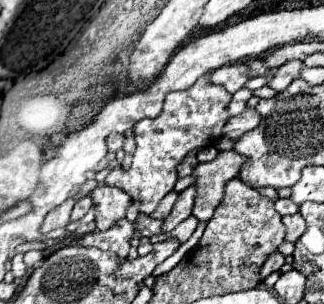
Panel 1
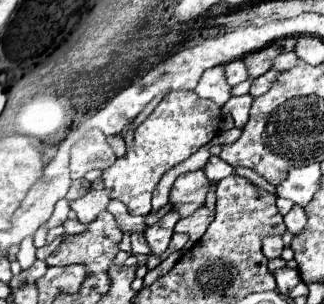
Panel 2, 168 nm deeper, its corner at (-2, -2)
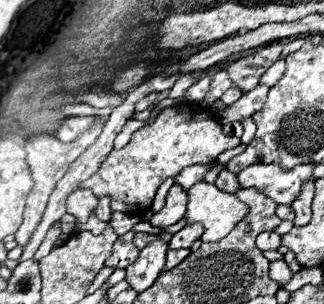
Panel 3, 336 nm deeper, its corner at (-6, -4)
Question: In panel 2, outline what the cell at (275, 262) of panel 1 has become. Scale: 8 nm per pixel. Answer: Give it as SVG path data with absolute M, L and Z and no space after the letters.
M266 237L262 241L262 251L268 259L274 259L274 257L280 257L284 249L284 243L282 243L282 237Z

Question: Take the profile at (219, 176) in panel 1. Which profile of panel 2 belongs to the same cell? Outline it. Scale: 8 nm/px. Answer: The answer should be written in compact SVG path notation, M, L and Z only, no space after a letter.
M204 171L184 173L180 175L170 191L170 205L172 211L176 211L180 217L192 215L200 205L206 201L210 181L204 177Z

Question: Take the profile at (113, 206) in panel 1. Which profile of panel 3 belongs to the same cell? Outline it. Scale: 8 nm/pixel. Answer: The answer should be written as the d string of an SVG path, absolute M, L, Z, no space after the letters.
M78 189L78 191L74 191L74 193L68 197L66 207L68 207L68 213L78 219L78 223L86 223L88 217L90 217L90 215L94 213L94 209L98 207L98 197L92 195L92 191Z

